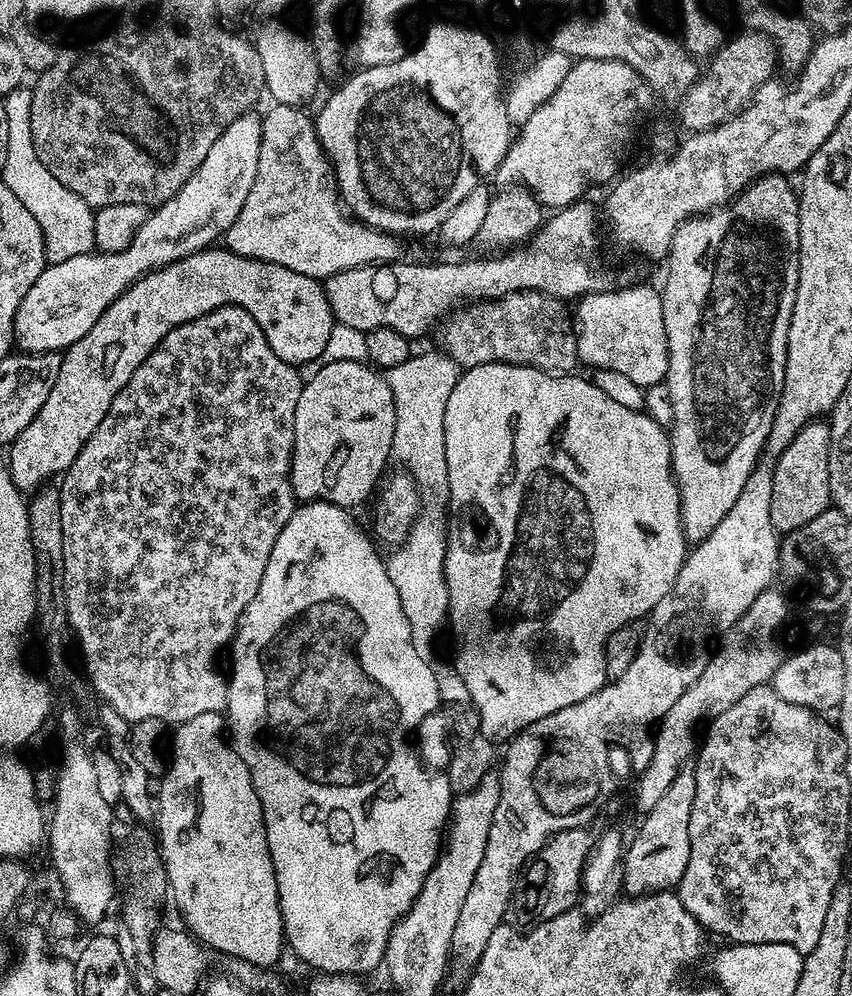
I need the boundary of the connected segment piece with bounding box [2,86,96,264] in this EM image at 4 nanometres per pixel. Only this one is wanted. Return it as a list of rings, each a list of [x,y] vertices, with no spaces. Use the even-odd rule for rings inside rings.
[[[28,86],[15,88],[3,97],[6,106],[6,118],[10,126],[10,138],[6,142],[6,166],[2,170],[2,182],[14,190],[14,198],[34,214],[35,221],[42,228],[44,235],[44,258],[48,264],[66,262],[66,258],[78,258],[93,251],[95,242],[94,210],[78,194],[66,190],[38,158],[34,150],[34,138],[30,134],[30,102],[32,89]]]

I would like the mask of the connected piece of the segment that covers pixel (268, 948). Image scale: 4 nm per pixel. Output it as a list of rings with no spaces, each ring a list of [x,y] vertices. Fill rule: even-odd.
[[[219,712],[210,714],[198,714],[198,718],[190,718],[187,722],[179,725],[175,729],[176,737],[172,740],[172,761],[167,761],[166,771],[163,773],[164,781],[158,788],[158,811],[154,816],[155,831],[158,833],[158,843],[160,845],[160,857],[164,859],[164,869],[168,875],[168,887],[170,889],[170,900],[176,903],[176,908],[180,911],[180,916],[184,919],[183,927],[196,937],[201,945],[209,949],[217,948],[220,952],[225,952],[225,957],[234,960],[245,960],[251,964],[261,966],[272,966],[279,961],[280,949],[285,947],[284,939],[284,919],[280,913],[280,903],[278,902],[278,890],[276,886],[276,875],[272,866],[272,859],[268,853],[268,843],[266,842],[266,830],[264,829],[264,811],[260,805],[260,799],[256,793],[256,787],[252,784],[250,770],[231,743],[226,739],[226,720]]]

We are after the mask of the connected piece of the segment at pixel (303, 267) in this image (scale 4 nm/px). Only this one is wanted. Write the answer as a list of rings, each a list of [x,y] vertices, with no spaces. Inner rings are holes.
[[[273,103],[271,107],[262,116],[264,129],[254,186],[250,186],[250,194],[246,194],[246,202],[238,218],[224,233],[222,240],[223,243],[228,243],[228,248],[232,251],[229,253],[233,257],[281,264],[298,274],[323,281],[336,272],[350,270],[348,264],[352,264],[352,260],[348,260],[348,252],[352,252],[352,248],[348,248],[348,240],[340,240],[340,217],[345,213],[342,208],[332,208],[332,204],[328,204],[328,196],[332,196],[332,192],[328,192],[328,180],[324,180],[324,161],[328,157],[320,145],[313,117],[308,117],[304,113],[305,109],[300,106]],[[316,224],[328,224],[328,240],[336,244],[336,248],[332,248],[332,256],[328,256],[328,252],[316,252]],[[308,228],[312,228],[312,252],[308,252]]]

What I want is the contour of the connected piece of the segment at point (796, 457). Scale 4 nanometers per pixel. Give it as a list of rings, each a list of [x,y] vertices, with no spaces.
[[[824,422],[806,425],[782,450],[772,472],[772,497],[770,498],[770,522],[780,534],[796,534],[806,522],[814,522],[832,499],[830,490],[830,427]]]

